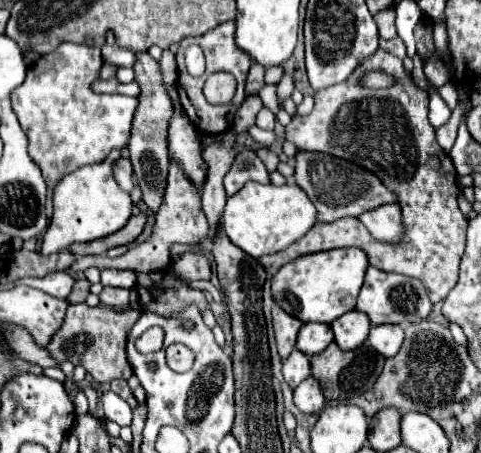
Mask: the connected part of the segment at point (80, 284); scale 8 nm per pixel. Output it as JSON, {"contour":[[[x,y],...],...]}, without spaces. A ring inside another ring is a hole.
{"contour":[[[77,279],[75,281],[75,285],[73,285],[73,289],[71,289],[71,293],[69,293],[69,297],[67,297],[67,301],[69,303],[81,303],[81,301],[85,301],[85,297],[89,295],[89,281],[87,279]]]}

